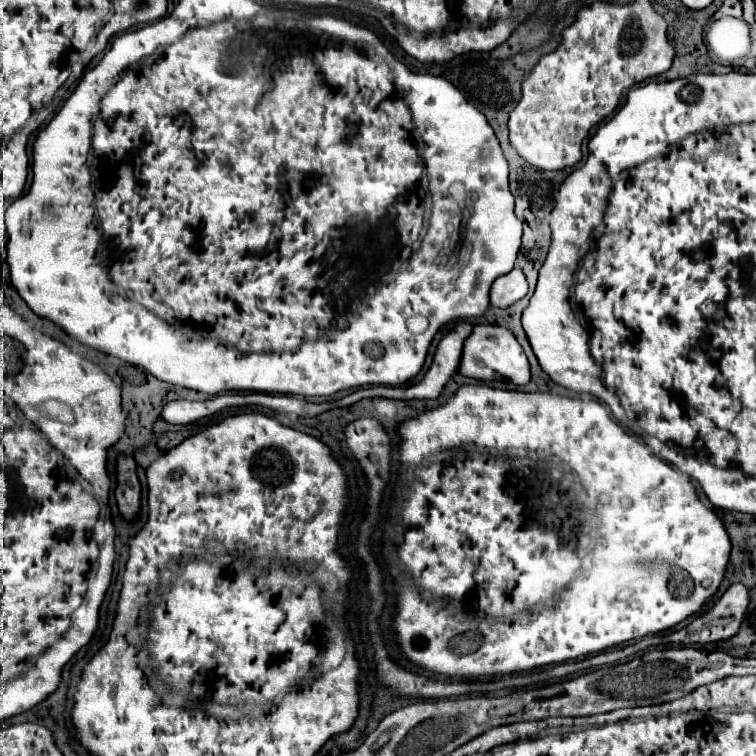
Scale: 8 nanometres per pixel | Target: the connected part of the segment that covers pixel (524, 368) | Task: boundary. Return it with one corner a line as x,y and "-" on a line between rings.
479,324
473,328
471,336
465,340
463,348
463,360
461,370
463,376
483,380
483,382
495,382
495,380
507,380
515,386
525,386
531,380
529,362
527,356
517,342
517,338
503,326
491,326
491,324

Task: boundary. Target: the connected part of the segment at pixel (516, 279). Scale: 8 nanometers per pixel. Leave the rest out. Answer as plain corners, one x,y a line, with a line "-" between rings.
513,268
509,274
499,276
491,288
491,304
497,308
509,308
527,294
527,278
521,268

